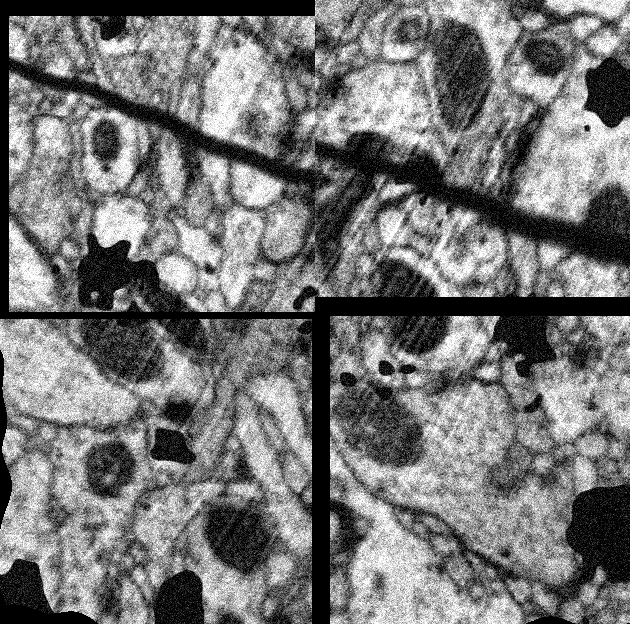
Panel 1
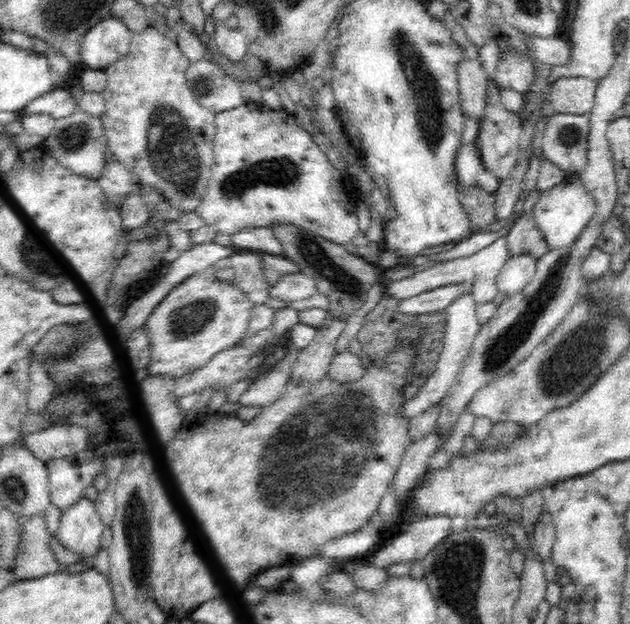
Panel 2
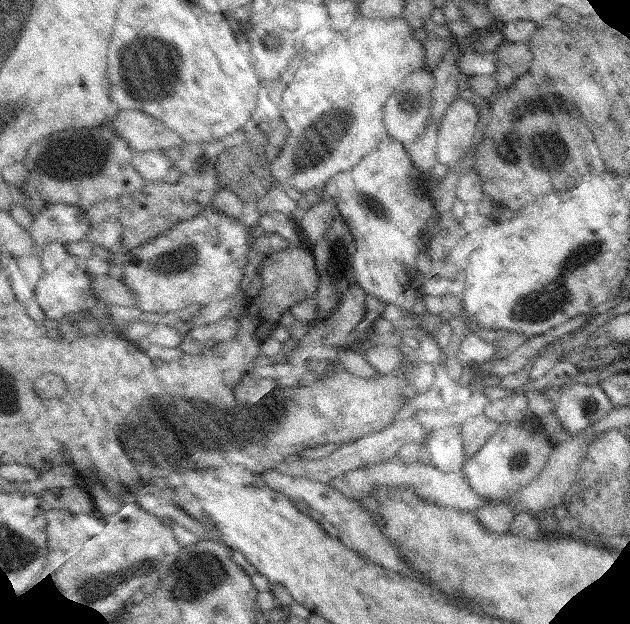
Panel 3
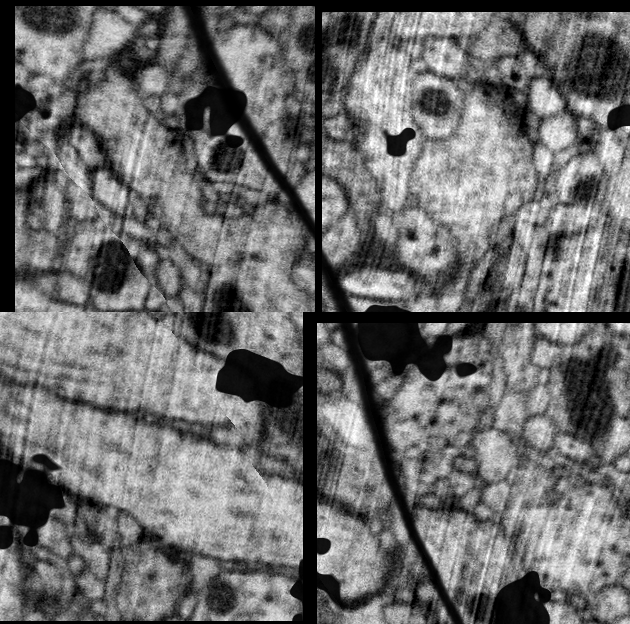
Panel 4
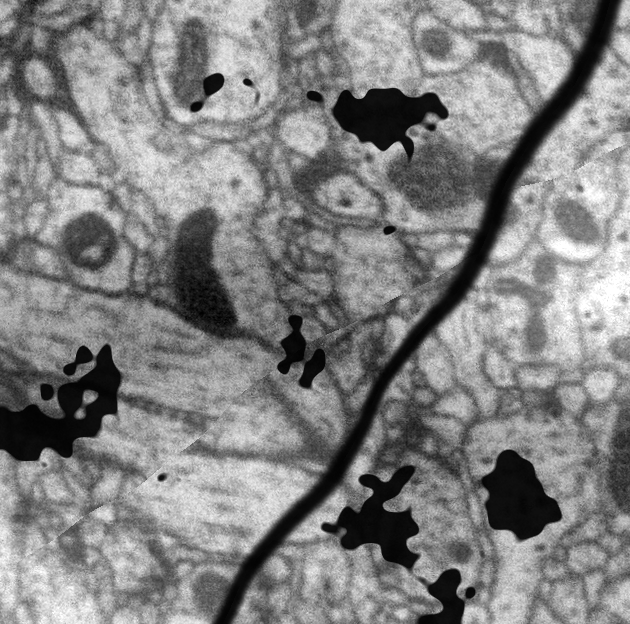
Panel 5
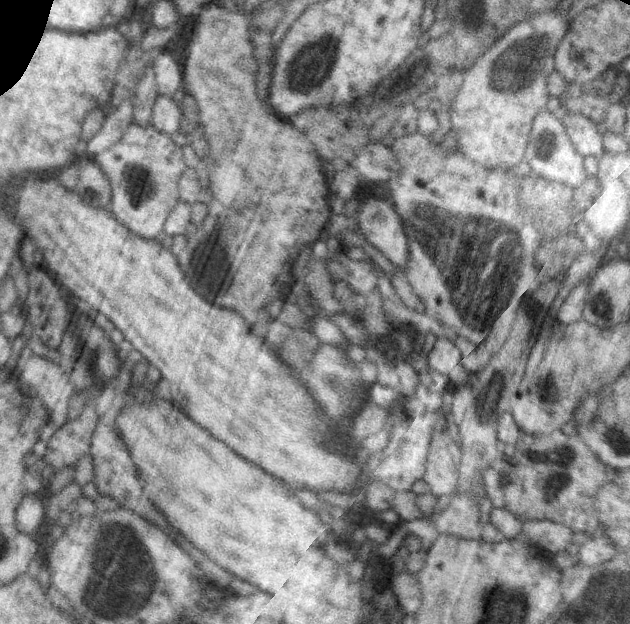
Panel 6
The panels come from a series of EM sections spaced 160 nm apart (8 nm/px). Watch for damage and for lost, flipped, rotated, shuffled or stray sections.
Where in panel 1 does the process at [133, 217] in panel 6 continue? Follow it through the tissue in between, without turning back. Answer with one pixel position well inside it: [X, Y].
[120, 225]

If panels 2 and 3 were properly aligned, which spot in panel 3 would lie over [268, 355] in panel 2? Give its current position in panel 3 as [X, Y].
[208, 339]

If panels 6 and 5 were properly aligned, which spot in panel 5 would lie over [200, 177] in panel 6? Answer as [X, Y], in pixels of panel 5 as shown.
[149, 215]

